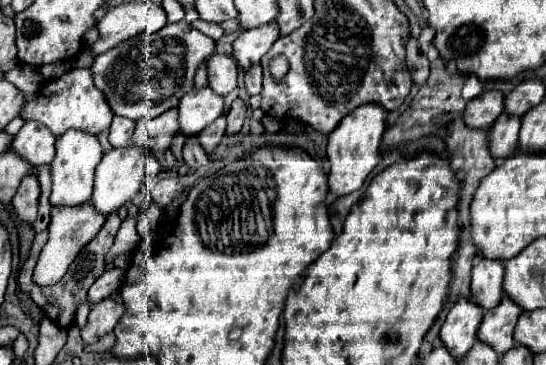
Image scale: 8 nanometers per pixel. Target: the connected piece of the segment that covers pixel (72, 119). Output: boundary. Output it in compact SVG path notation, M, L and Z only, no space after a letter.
M74 68L68 70L66 74L62 74L56 80L46 82L38 94L30 96L20 112L22 118L26 120L36 120L46 124L56 136L62 136L66 130L70 128L78 128L78 130L86 130L90 134L100 134L102 130L106 130L112 122L114 112L110 110L104 92L100 92L94 86L92 80L92 70L90 68Z

